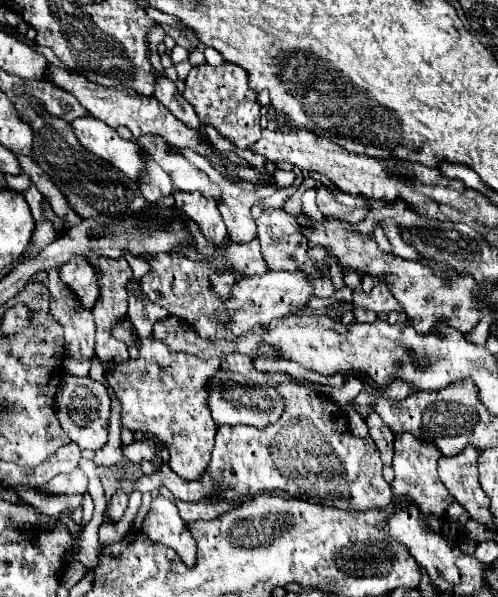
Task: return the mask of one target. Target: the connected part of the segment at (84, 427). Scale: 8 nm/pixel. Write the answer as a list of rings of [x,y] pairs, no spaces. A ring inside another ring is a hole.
[[[66,374],[56,394],[56,414],[58,414],[62,430],[82,450],[100,450],[106,444],[108,418],[110,418],[110,396],[102,382],[92,380],[90,376],[80,378],[80,376]]]

